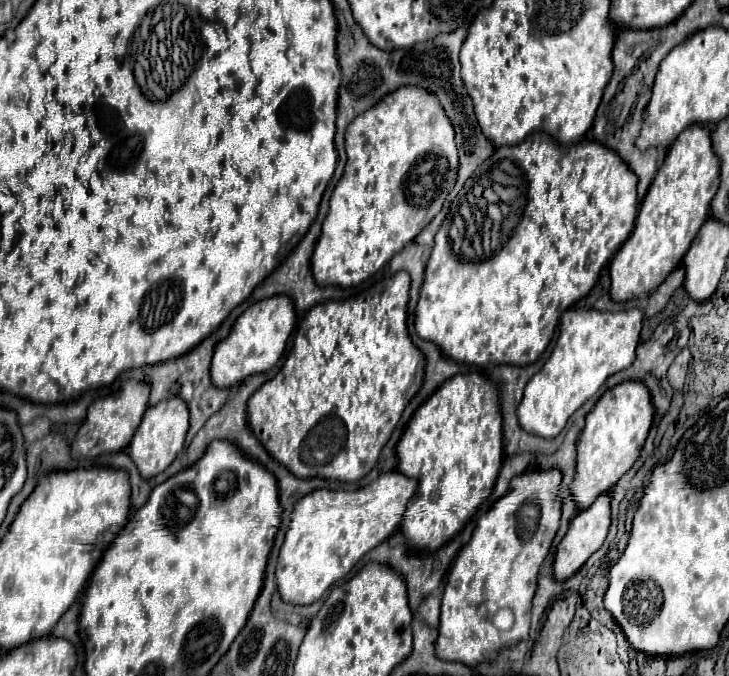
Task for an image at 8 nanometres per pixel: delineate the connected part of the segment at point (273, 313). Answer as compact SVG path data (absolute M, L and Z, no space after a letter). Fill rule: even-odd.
M272 296L266 300L260 300L252 304L234 324L234 330L226 340L222 340L212 358L210 366L210 378L214 386L218 388L230 388L234 384L240 384L250 374L266 372L270 370L282 356L286 348L286 340L290 338L296 324L296 312L294 304L286 296Z

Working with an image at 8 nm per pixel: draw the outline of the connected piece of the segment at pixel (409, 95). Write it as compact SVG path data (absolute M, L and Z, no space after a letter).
M400 86L386 94L378 106L362 112L346 130L348 162L330 198L330 212L312 254L312 276L318 286L358 286L374 276L390 258L430 224L440 212L458 174L458 148L454 130L438 98L420 86Z

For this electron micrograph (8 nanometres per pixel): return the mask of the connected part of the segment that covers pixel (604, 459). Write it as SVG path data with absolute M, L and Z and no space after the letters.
M628 380L606 390L596 406L586 414L586 424L576 446L576 476L570 484L572 498L580 510L588 508L600 494L608 492L620 476L632 468L648 436L652 418L654 406L650 392L638 380Z

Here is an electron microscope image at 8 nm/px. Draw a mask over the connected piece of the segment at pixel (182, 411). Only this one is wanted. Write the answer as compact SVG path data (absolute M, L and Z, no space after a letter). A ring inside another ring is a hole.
M170 398L170 400L158 402L156 406L150 406L144 412L142 422L138 424L138 430L134 432L134 438L128 446L128 454L130 454L132 462L138 466L140 476L152 478L152 476L160 474L162 470L166 470L174 462L176 454L182 450L186 432L188 432L188 406L186 406L186 402L182 402L180 398Z

